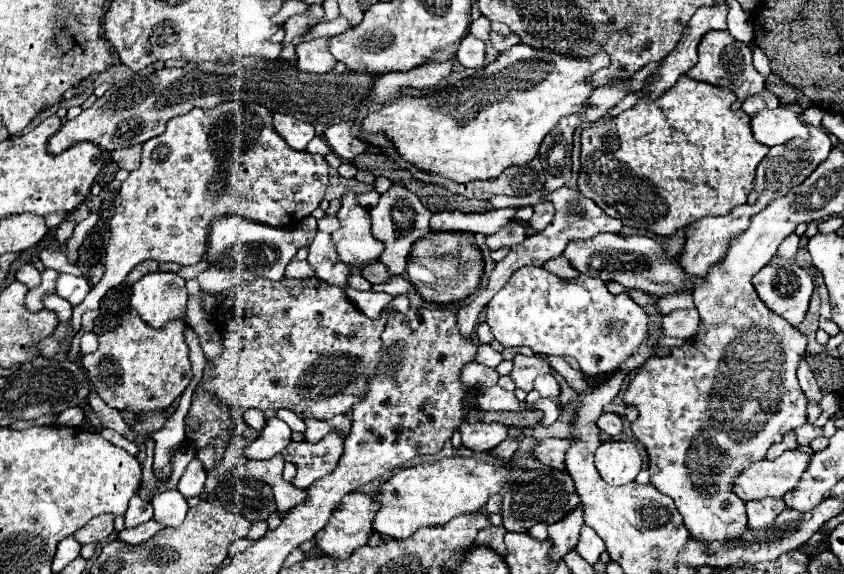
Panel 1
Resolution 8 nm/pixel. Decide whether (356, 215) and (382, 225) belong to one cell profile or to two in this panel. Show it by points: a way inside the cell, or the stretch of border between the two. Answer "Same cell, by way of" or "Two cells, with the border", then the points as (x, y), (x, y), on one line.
Two cells, with the border (369, 209), (369, 214), (372, 222), (373, 236), (381, 240), (381, 242), (384, 242), (386, 246), (382, 258), (379, 258), (379, 261)

